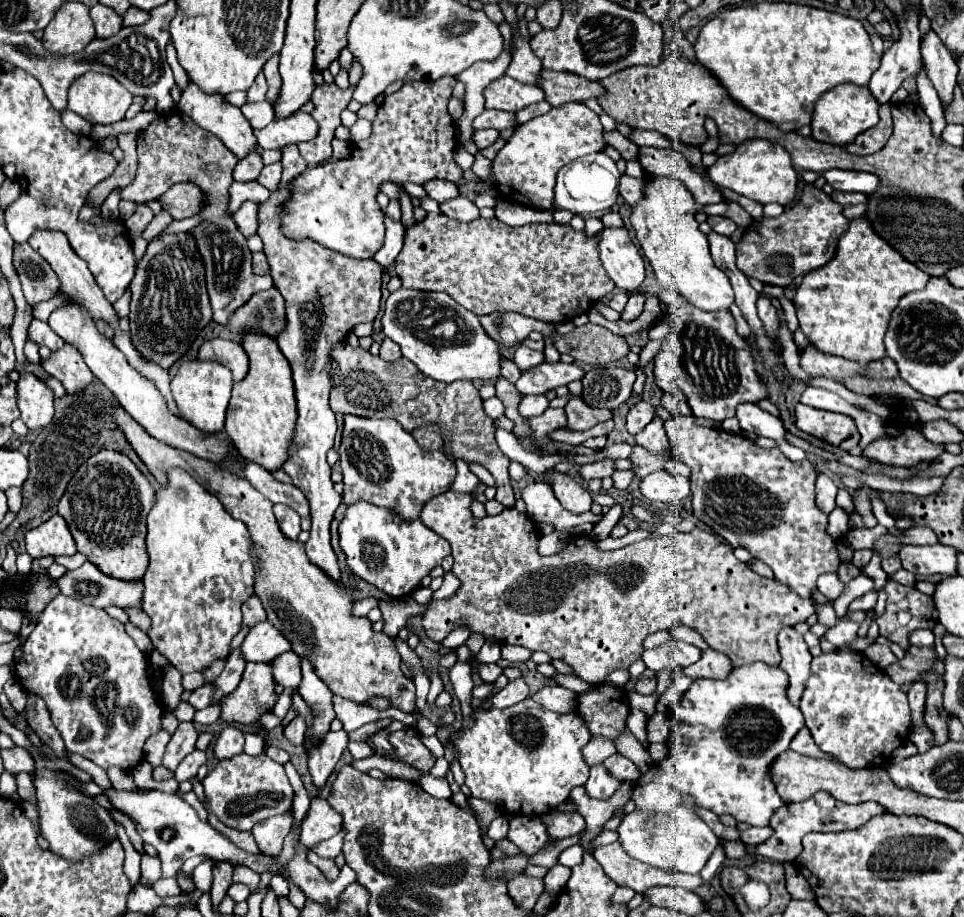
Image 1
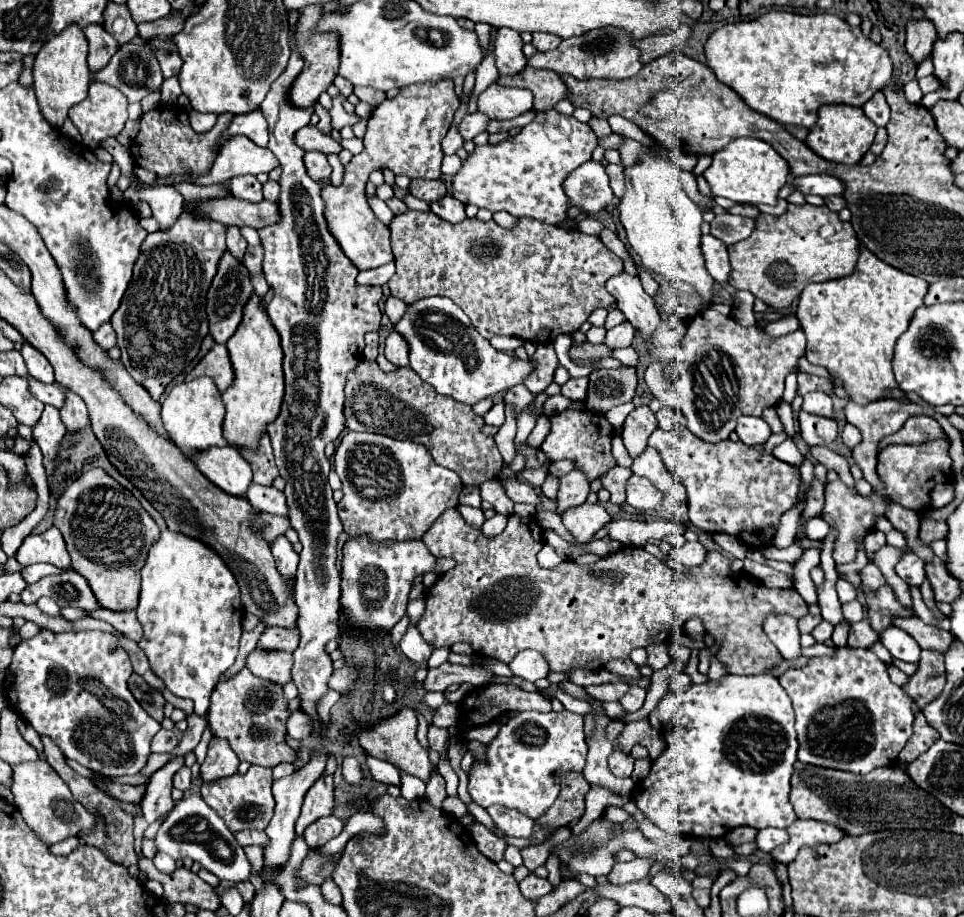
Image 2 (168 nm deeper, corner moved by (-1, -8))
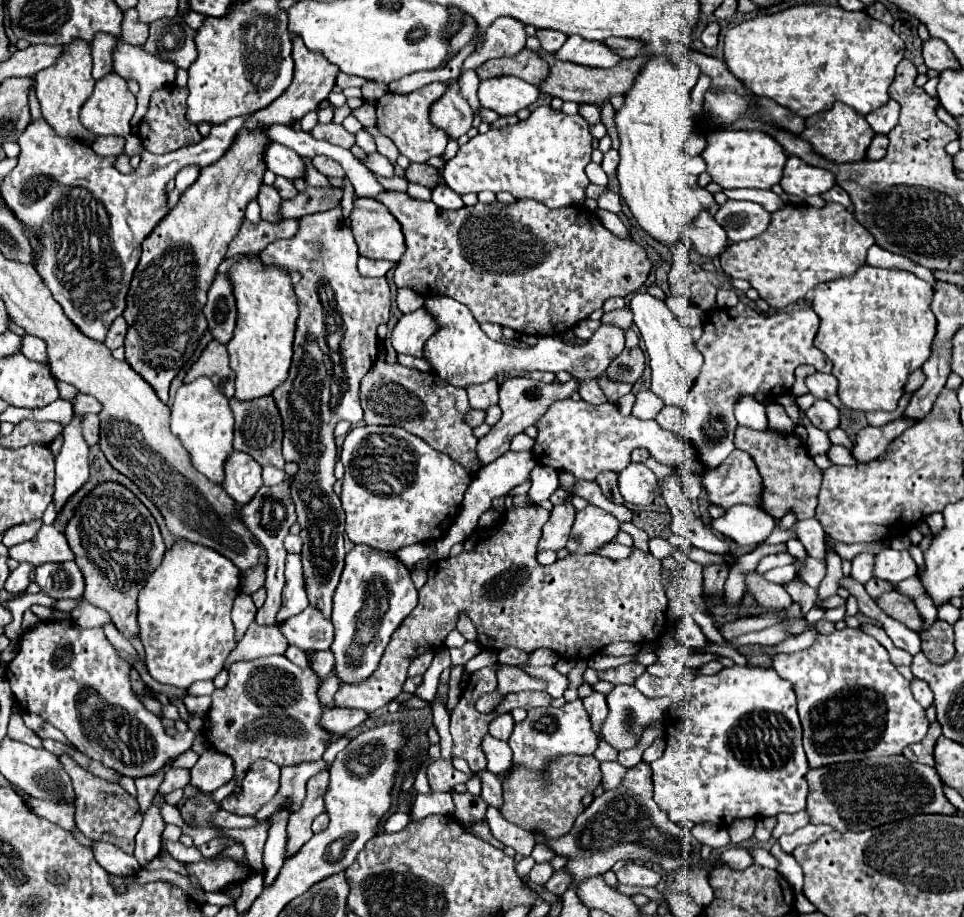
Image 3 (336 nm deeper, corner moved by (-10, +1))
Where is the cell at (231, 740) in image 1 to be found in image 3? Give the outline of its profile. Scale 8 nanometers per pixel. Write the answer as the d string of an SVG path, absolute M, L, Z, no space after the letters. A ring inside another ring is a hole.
M208 748L200 760L192 768L192 780L198 790L214 792L222 784L230 782L234 776L234 762L224 752L218 752L216 748Z

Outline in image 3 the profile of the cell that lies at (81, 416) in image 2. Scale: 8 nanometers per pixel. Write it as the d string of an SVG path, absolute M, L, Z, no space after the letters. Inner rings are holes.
M84 414L82 416L82 436L92 446L98 442L98 414Z

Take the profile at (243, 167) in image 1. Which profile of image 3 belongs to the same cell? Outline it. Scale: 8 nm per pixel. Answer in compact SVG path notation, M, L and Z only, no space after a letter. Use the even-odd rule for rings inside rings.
M262 184L260 192L258 192L258 204L262 208L262 220L268 220L268 222L280 222L280 214L278 214L278 206L280 206L282 198L280 194L274 190L274 186L268 186L268 184Z

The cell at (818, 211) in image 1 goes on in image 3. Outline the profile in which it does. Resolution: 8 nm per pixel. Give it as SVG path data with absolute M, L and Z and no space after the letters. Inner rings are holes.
M786 204L772 212L770 228L762 236L730 244L720 256L720 266L730 278L748 280L772 308L780 310L808 296L822 282L852 276L866 262L866 252L872 244L874 236L840 204L828 204L824 208Z

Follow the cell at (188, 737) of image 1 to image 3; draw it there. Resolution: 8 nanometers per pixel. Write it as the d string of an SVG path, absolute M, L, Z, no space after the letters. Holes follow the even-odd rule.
M158 792L150 804L150 808L144 812L144 822L140 832L136 834L136 860L144 866L148 860L152 860L160 852L162 842L162 830L166 826L160 808L166 804L166 798Z

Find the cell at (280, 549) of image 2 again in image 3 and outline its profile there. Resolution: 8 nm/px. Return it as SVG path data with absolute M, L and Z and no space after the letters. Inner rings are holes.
M288 554L286 556L286 586L282 592L282 608L278 612L278 624L294 614L300 614L306 606L308 606L308 598L304 590L300 554Z

